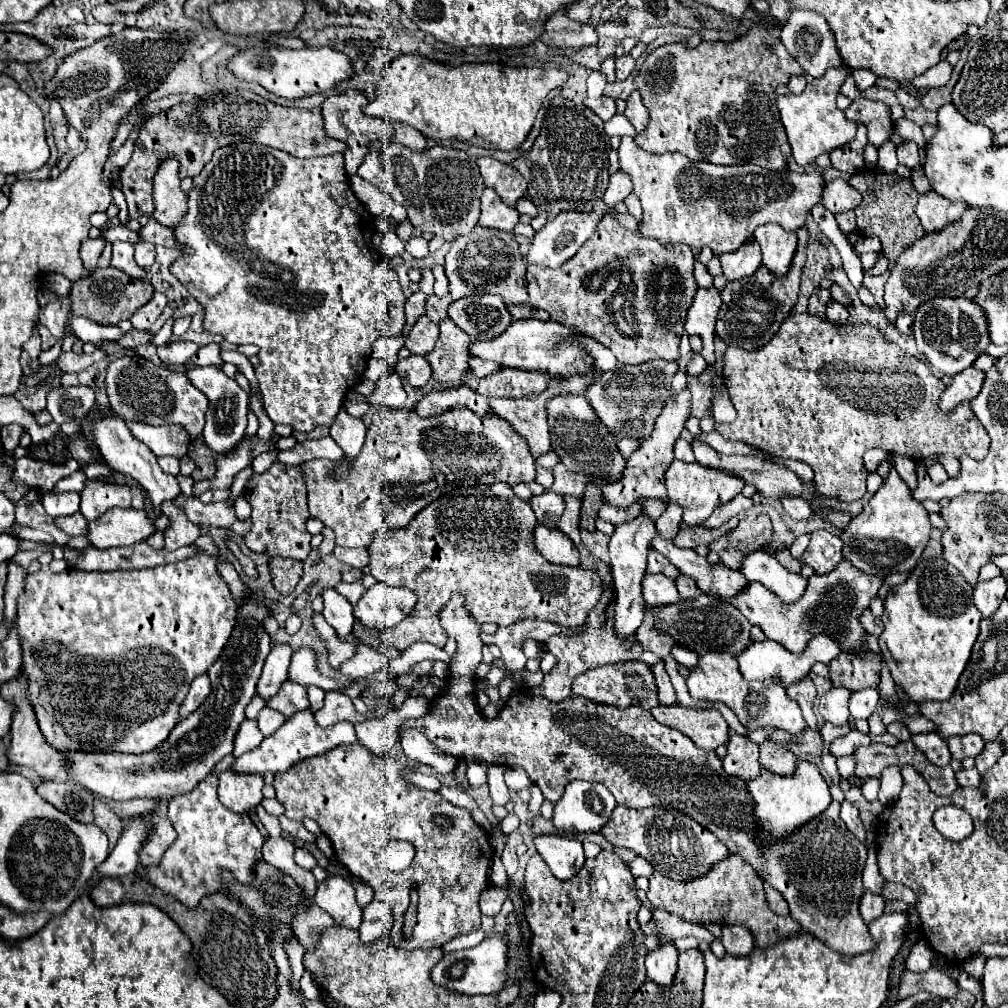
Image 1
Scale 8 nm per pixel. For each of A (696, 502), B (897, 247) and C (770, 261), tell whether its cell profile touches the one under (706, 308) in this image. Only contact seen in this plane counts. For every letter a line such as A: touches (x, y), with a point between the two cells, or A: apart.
A: apart
B: apart
C: apart

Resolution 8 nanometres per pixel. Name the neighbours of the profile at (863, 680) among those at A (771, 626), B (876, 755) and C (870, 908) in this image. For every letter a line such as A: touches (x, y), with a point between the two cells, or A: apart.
A: touches (850, 654)
B: apart
C: apart

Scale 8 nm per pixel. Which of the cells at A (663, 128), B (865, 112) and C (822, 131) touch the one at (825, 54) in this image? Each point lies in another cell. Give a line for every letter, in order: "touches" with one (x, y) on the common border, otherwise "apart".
A: touches (791, 55)
B: apart
C: touches (825, 73)

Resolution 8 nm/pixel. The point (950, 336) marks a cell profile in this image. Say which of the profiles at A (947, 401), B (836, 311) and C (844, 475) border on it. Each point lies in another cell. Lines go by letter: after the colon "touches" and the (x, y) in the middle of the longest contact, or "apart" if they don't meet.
A: touches (962, 370)
B: apart
C: touches (925, 361)

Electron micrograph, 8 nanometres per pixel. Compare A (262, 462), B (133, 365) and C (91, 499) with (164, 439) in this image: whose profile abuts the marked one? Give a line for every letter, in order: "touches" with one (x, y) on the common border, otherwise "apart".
A: apart
B: touches (163, 425)
C: apart

